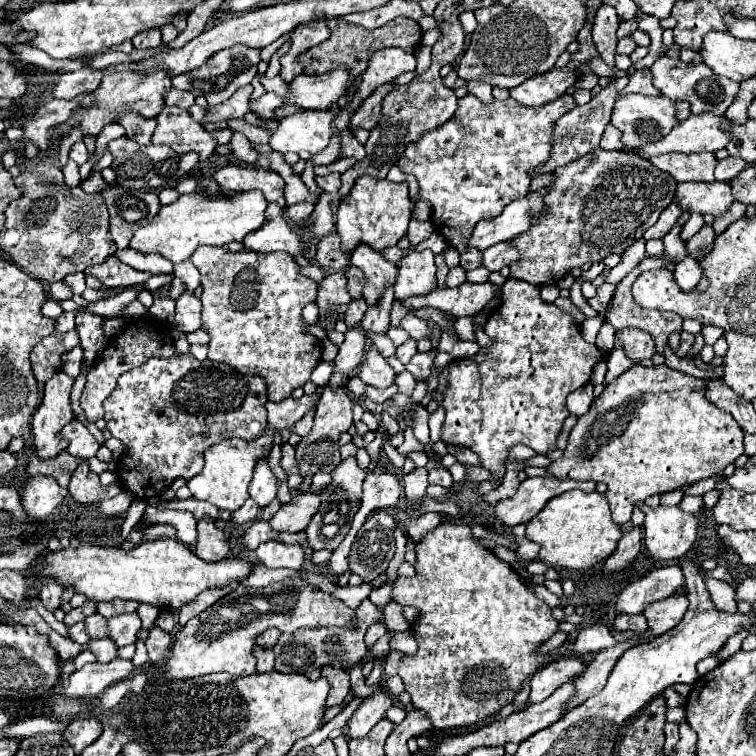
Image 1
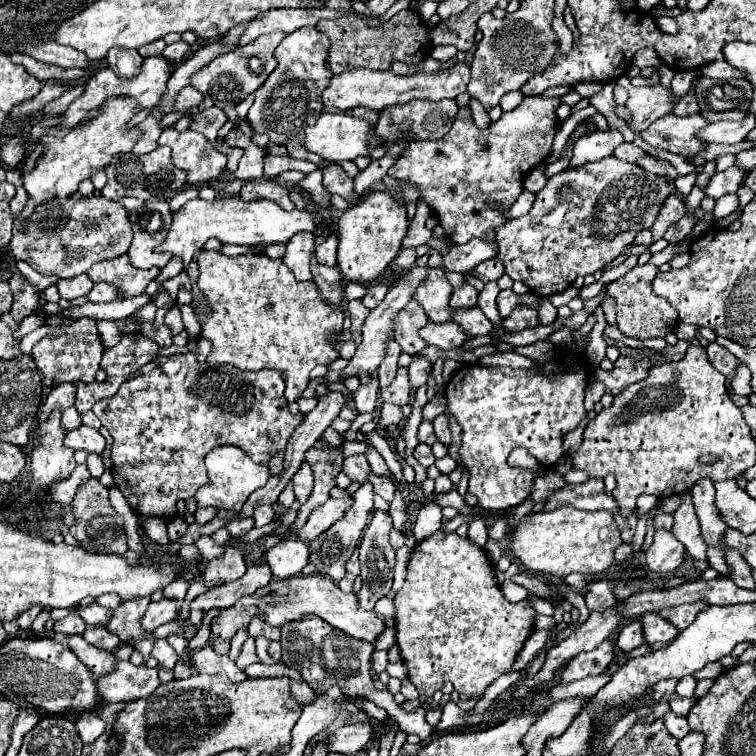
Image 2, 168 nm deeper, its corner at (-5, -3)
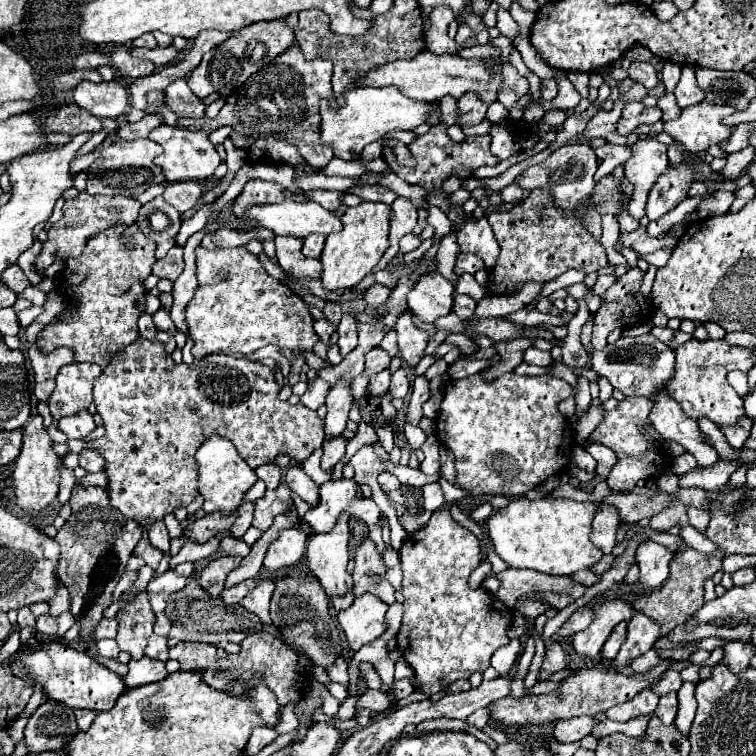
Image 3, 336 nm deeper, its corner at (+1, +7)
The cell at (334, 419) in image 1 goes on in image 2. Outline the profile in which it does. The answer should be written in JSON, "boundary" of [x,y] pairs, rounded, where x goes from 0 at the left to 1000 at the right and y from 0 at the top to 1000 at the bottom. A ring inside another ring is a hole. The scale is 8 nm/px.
{"boundary":[[[499,489],[493,492],[493,497],[488,497],[485,508],[478,508],[475,516],[470,519],[470,540],[472,548],[480,545],[493,545],[499,537],[499,519],[501,519],[501,500],[499,500]]]}

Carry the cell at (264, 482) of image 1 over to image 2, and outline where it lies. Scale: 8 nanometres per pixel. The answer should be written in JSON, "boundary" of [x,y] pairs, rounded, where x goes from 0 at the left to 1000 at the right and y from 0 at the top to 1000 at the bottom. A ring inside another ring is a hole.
{"boundary":[[[361,667],[337,669],[335,685],[337,685],[337,696],[340,696],[340,698],[345,698],[345,696],[351,696],[351,693],[358,693],[361,685],[364,685],[364,669],[361,669]]]}

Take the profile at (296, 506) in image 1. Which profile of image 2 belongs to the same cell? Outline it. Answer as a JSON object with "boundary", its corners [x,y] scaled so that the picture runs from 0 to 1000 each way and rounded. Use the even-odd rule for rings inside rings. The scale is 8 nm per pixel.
{"boundary":[[[435,659],[427,669],[422,669],[406,688],[406,693],[398,698],[398,704],[393,706],[403,720],[414,717],[422,706],[427,706],[433,698],[438,698],[438,693],[443,693],[446,688],[451,688],[456,683],[456,677],[462,675],[462,669],[467,667],[464,659],[456,661],[446,661],[446,659]]]}

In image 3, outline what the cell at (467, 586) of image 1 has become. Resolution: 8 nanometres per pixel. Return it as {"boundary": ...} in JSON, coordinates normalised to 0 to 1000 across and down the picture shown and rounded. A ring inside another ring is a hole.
{"boundary":[[[581,672],[573,677],[562,698],[538,709],[528,728],[528,741],[533,754],[530,786],[536,788],[536,796],[530,833],[525,839],[525,857],[536,876],[549,886],[549,907],[570,921],[573,915],[581,915],[581,910],[591,910],[602,899],[620,897],[626,889],[642,889],[649,865],[657,857],[673,852],[671,836],[679,823],[679,810],[647,780],[620,775],[620,762],[626,751],[631,751],[639,741],[634,714],[610,693],[604,693],[597,685],[594,675]]]}

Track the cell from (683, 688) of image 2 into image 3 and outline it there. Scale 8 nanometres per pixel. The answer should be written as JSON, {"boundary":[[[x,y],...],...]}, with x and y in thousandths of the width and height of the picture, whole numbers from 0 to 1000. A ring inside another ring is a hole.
{"boundary":[[[903,902],[896,921],[898,921],[898,942],[896,942],[896,950],[893,950],[893,960],[901,971],[911,971],[914,966],[914,958],[917,958],[917,950],[919,950],[919,923],[917,923],[917,915],[919,915],[919,905],[917,902]]]}

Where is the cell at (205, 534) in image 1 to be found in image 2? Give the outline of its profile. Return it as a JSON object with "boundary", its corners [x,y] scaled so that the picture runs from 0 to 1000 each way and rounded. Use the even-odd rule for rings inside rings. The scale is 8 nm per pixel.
{"boundary":[[[300,722],[298,735],[274,743],[271,759],[269,759],[269,772],[274,778],[298,772],[298,770],[308,770],[313,765],[319,765],[327,757],[324,741],[319,735],[319,730],[311,722]]]}

